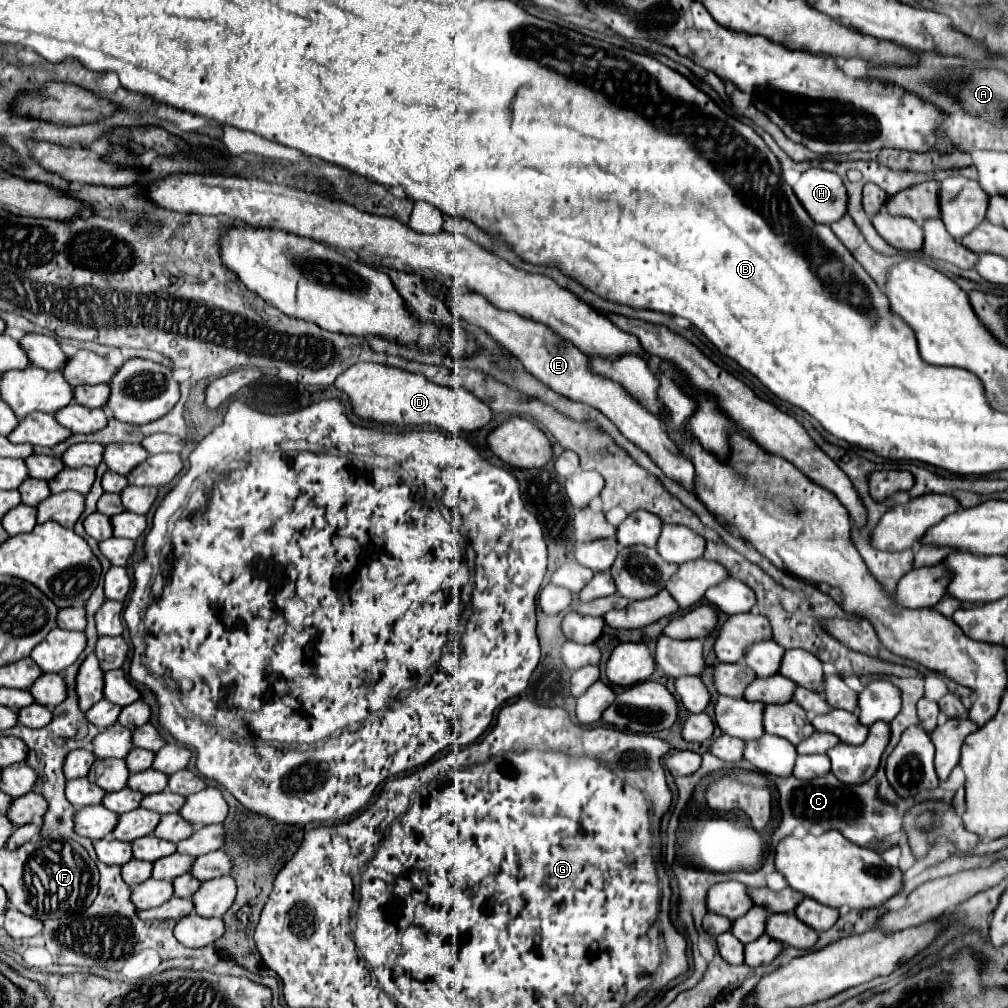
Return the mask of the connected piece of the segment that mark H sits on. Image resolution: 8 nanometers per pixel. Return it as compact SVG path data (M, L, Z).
M812 166L794 184L794 194L818 224L832 224L846 214L846 188L838 174Z

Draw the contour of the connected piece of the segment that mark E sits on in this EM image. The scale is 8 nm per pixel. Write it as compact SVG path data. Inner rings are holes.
M452 288L450 290L450 306L458 318L482 328L496 342L500 342L506 350L510 350L512 356L518 362L522 362L524 368L534 378L538 378L540 382L550 386L554 392L558 392L570 400L590 404L590 406L598 408L600 412L604 412L630 442L640 446L664 470L664 474L668 478L678 480L684 488L688 488L692 492L694 466L690 460L682 458L676 444L670 440L670 436L666 432L666 424L662 420L658 420L652 412L648 412L638 400L634 400L618 382L592 372L588 368L590 366L588 356L582 354L574 344L570 344L570 340L560 338L552 328L548 328L540 322L522 318L516 312L502 312L502 310L494 308L484 296L478 296L474 292Z

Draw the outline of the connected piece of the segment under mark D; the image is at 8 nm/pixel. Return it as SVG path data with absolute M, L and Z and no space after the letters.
M358 362L344 374L340 374L334 384L348 394L354 414L358 414L360 418L378 420L382 424L394 424L398 428L428 424L446 430L452 436L462 436L462 432L468 434L478 428L484 428L492 418L492 410L472 392L464 388L440 386L430 382L422 374L406 372L402 368L386 364Z

